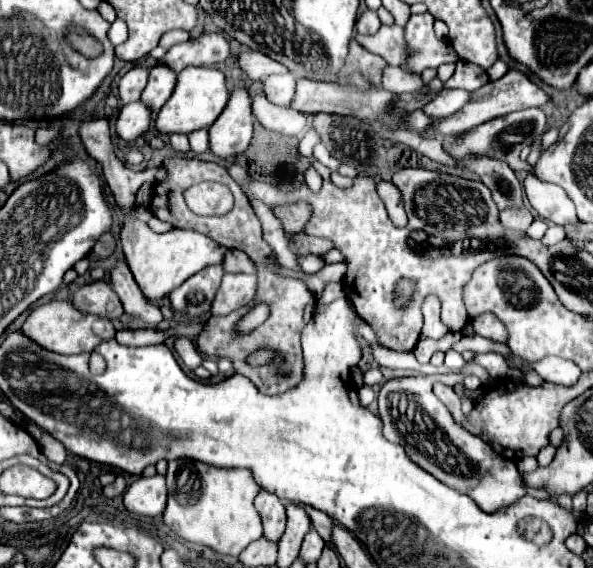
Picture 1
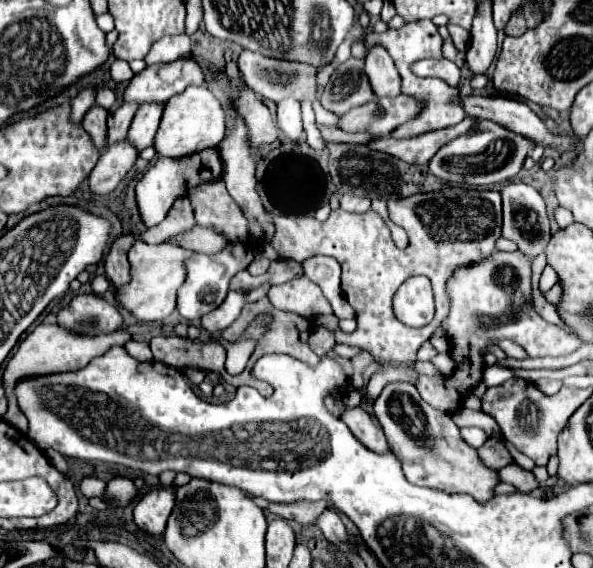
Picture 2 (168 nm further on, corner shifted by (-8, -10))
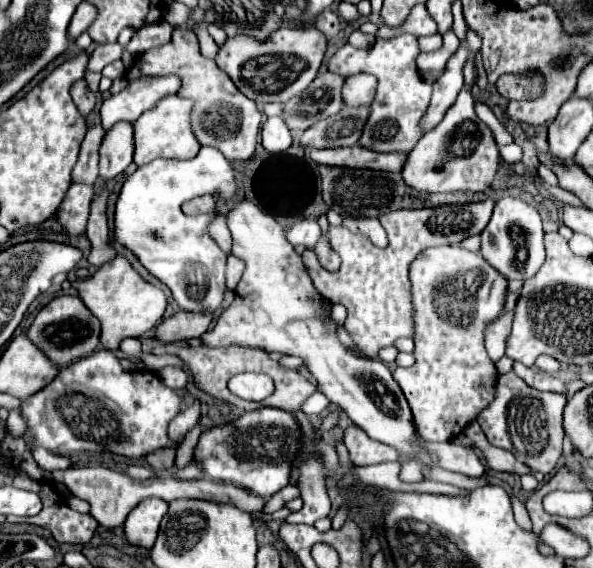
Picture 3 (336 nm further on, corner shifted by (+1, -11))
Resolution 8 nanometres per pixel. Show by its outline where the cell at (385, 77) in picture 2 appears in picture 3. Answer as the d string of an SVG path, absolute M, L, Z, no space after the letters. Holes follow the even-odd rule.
M354 75L346 79L342 87L342 103L344 107L350 109L370 105L374 99L374 91L376 91L376 83L372 75Z

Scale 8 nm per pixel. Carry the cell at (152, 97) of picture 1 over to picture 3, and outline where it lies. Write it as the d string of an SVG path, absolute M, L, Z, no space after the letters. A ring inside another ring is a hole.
M116 123L110 131L106 131L100 143L100 177L104 181L120 175L130 163L134 155L134 131L132 123Z

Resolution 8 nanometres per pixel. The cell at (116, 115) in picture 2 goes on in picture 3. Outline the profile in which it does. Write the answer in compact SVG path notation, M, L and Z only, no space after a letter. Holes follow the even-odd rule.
M94 125L88 129L82 147L80 157L72 169L72 183L96 183L98 179L98 141L102 141L102 127Z

